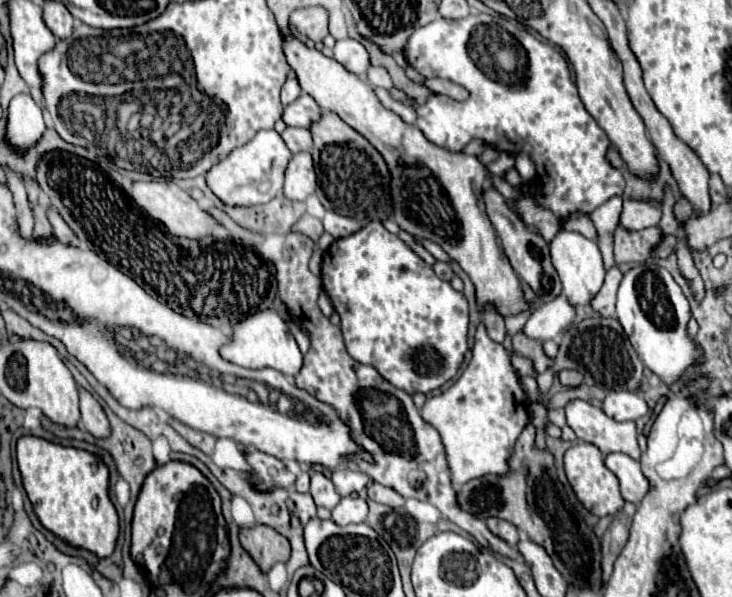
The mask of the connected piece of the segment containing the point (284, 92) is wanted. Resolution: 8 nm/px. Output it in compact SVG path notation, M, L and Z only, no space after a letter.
M291 73L291 75L287 77L287 81L285 81L283 89L281 89L281 101L283 101L283 105L289 105L289 103L293 103L299 95L301 95L299 81L297 81L297 79L295 79L295 75Z

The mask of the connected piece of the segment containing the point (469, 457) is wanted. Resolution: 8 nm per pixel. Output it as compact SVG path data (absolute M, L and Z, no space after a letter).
M483 323L477 327L473 343L471 361L463 375L447 391L429 397L421 407L421 417L441 435L453 487L487 473L501 475L509 471L509 451L513 451L513 443L525 423L531 421L529 405L509 353L503 345L489 339Z

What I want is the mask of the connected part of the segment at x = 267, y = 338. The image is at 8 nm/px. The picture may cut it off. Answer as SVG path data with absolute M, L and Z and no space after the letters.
M259 311L235 325L235 333L231 337L231 343L221 347L221 357L249 369L261 369L271 367L281 371L283 375L297 375L303 365L303 355L297 347L295 337L291 335L287 323L277 315L277 311Z

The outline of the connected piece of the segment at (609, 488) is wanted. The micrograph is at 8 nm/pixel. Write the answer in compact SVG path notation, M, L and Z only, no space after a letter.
M579 441L565 453L565 471L567 471L567 479L569 479L575 495L581 499L581 503L591 513L595 513L599 517L617 513L625 503L621 497L621 491L619 491L619 479L615 477L615 473L611 473L605 467L603 459L605 459L603 453L593 443L585 443L585 441Z

